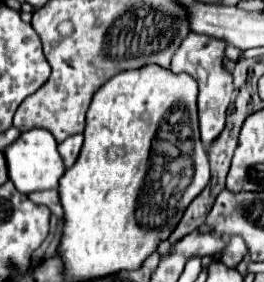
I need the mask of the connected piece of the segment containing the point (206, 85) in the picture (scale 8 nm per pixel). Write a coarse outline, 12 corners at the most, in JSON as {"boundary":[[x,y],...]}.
{"boundary":[[188,33],[172,57],[174,73],[198,81],[204,149],[226,125],[234,77],[228,43]]}

